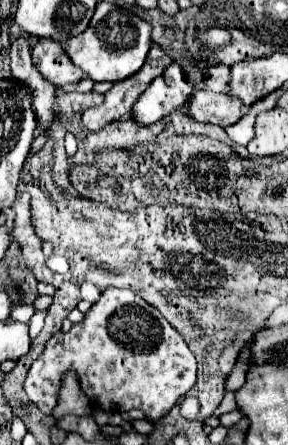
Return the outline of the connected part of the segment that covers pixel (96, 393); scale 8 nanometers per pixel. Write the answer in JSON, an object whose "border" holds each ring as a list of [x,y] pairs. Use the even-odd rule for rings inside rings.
{"border":[[[108,288],[102,298],[90,308],[82,324],[74,324],[68,332],[56,332],[42,352],[42,356],[32,364],[28,378],[24,382],[24,390],[32,404],[36,404],[44,414],[52,414],[56,400],[60,378],[66,370],[76,370],[80,376],[80,386],[84,394],[92,400],[92,406],[112,412],[128,412],[132,408],[142,410],[150,416],[152,422],[162,418],[172,410],[172,406],[194,386],[196,382],[196,358],[186,346],[184,338],[168,324],[168,320],[158,312],[158,308],[144,302],[130,290]]]}

